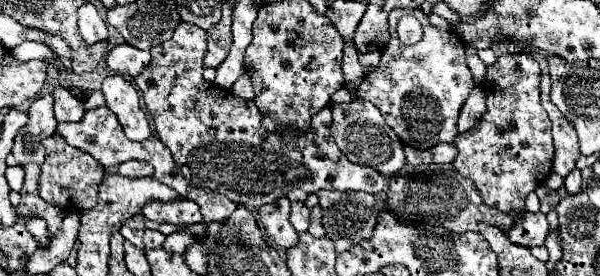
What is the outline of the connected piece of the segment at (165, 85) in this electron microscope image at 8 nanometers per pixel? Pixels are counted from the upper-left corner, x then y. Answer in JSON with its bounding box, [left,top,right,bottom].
[135,23,385,209]

